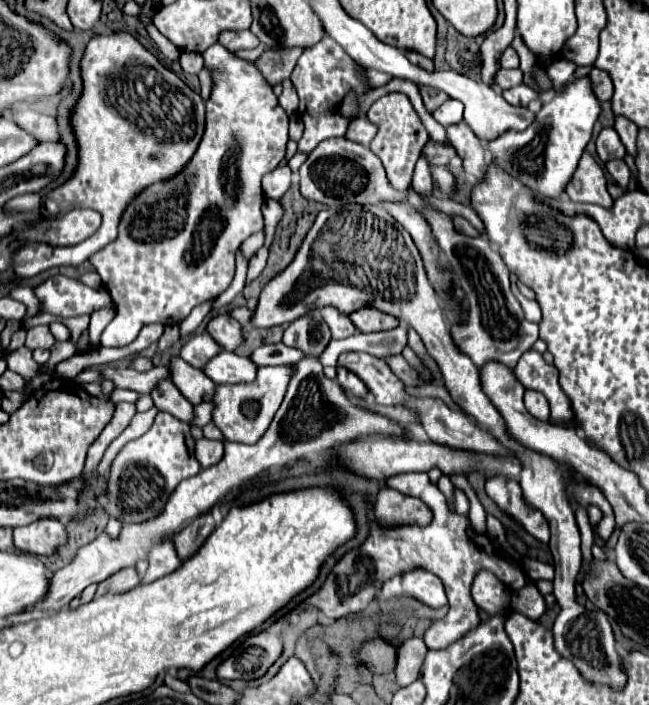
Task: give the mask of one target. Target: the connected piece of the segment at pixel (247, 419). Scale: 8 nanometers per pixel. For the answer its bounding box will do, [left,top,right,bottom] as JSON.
[213,365,293,445]

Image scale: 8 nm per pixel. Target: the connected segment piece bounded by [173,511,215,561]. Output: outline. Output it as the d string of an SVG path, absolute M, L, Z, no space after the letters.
M207 511L201 517L197 517L195 521L191 521L189 525L185 525L185 529L181 529L181 533L177 533L177 537L173 537L183 561L189 559L203 545L203 541L211 535L213 529L215 529L215 517L211 515L211 511Z

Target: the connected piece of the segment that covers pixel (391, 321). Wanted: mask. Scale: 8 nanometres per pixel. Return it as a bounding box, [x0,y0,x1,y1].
[349,309,399,333]

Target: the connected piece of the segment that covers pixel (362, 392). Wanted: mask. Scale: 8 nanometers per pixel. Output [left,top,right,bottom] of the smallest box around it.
[337,367,369,399]

